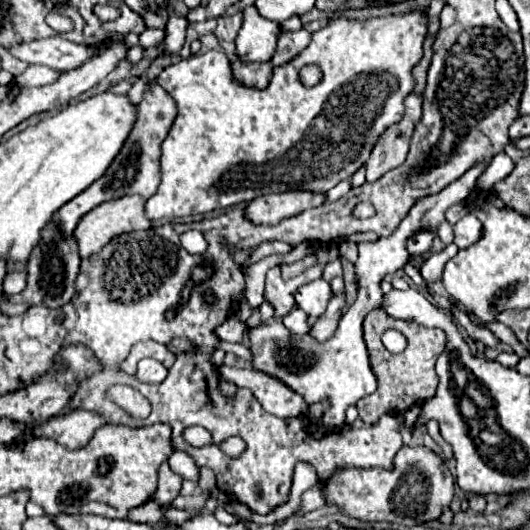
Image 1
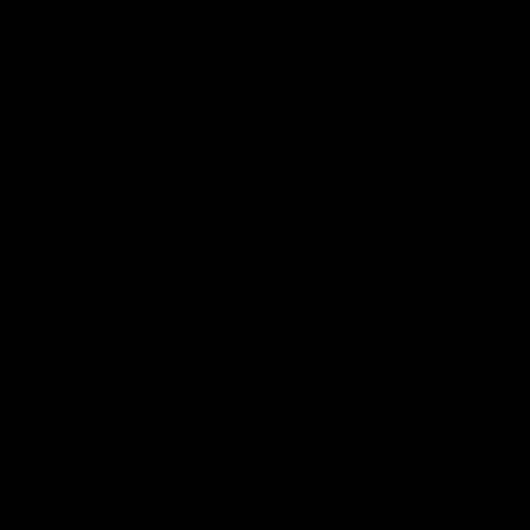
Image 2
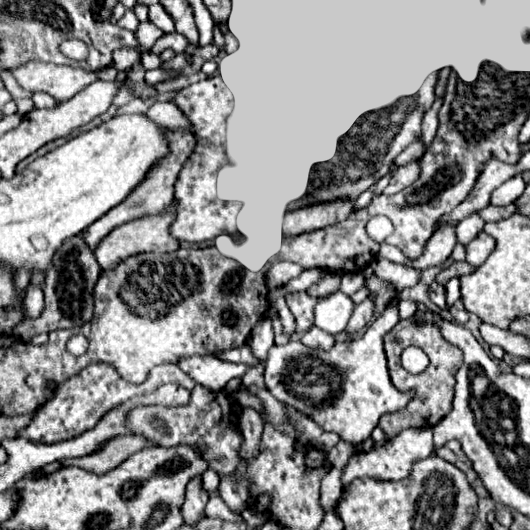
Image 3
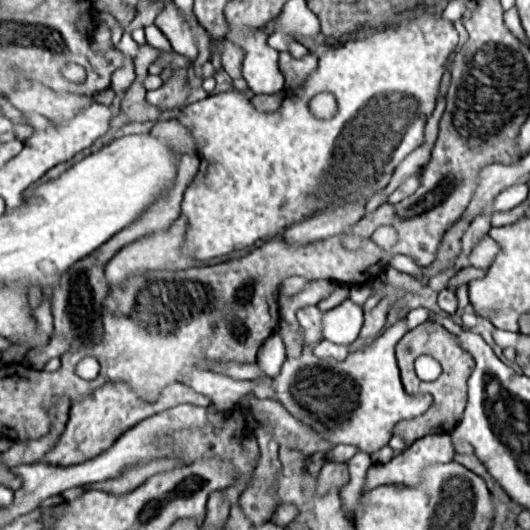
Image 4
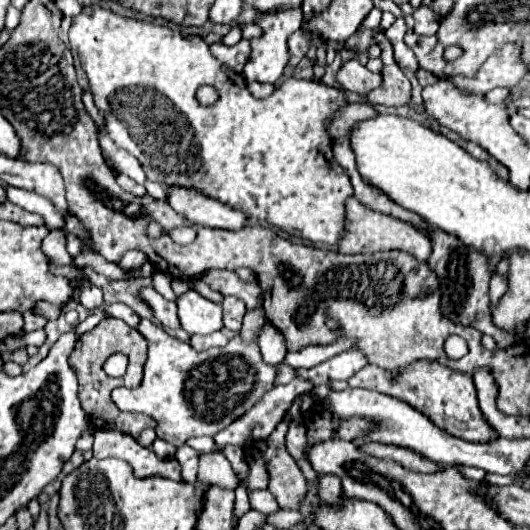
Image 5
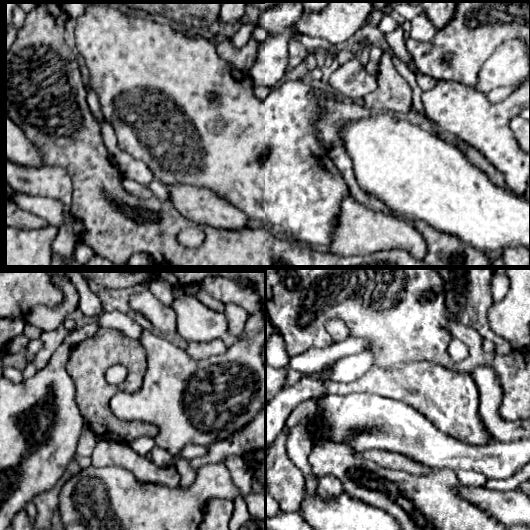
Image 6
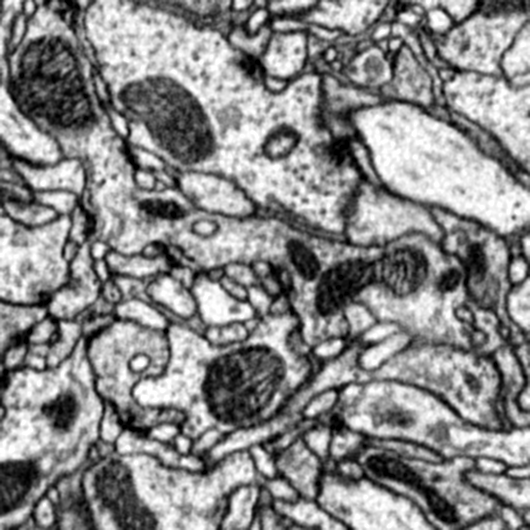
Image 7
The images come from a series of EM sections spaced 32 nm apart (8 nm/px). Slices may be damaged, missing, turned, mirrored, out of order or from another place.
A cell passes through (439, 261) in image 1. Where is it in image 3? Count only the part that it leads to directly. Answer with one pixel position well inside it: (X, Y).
(451, 288)

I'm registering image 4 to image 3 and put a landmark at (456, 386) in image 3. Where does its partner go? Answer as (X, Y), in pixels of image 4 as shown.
(470, 391)

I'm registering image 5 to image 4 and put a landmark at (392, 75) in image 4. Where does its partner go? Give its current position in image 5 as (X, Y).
(136, 69)

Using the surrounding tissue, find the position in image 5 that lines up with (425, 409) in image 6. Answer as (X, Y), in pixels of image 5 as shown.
(423, 405)

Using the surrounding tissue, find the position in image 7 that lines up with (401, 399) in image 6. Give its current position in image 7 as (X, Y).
(420, 387)

